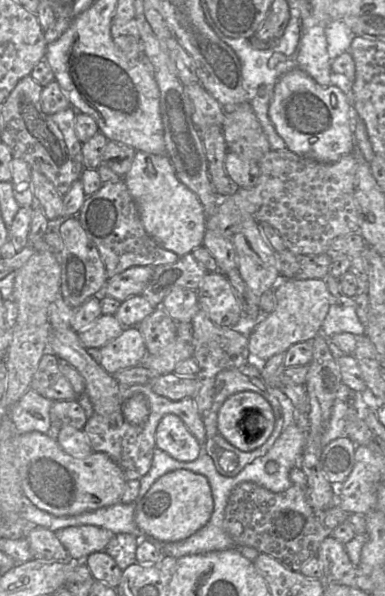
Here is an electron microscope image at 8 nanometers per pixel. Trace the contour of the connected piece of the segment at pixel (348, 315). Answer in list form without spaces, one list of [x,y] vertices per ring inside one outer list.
[[[333,304],[322,324],[321,335],[331,338],[333,335],[343,332],[363,336],[365,335],[365,325],[360,321],[355,307],[341,307]]]

